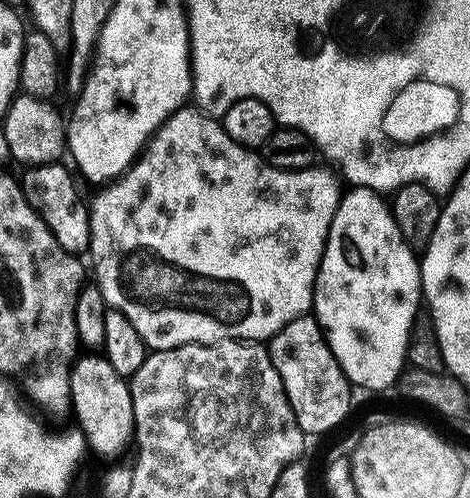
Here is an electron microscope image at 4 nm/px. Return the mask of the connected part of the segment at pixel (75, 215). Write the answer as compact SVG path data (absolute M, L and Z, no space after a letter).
M63 162L41 163L27 168L28 171L22 175L22 186L24 196L28 204L34 208L42 217L42 221L54 233L58 245L66 249L72 255L83 256L92 245L92 221L90 218L90 207L80 196L76 183L72 180L73 172L63 167Z

